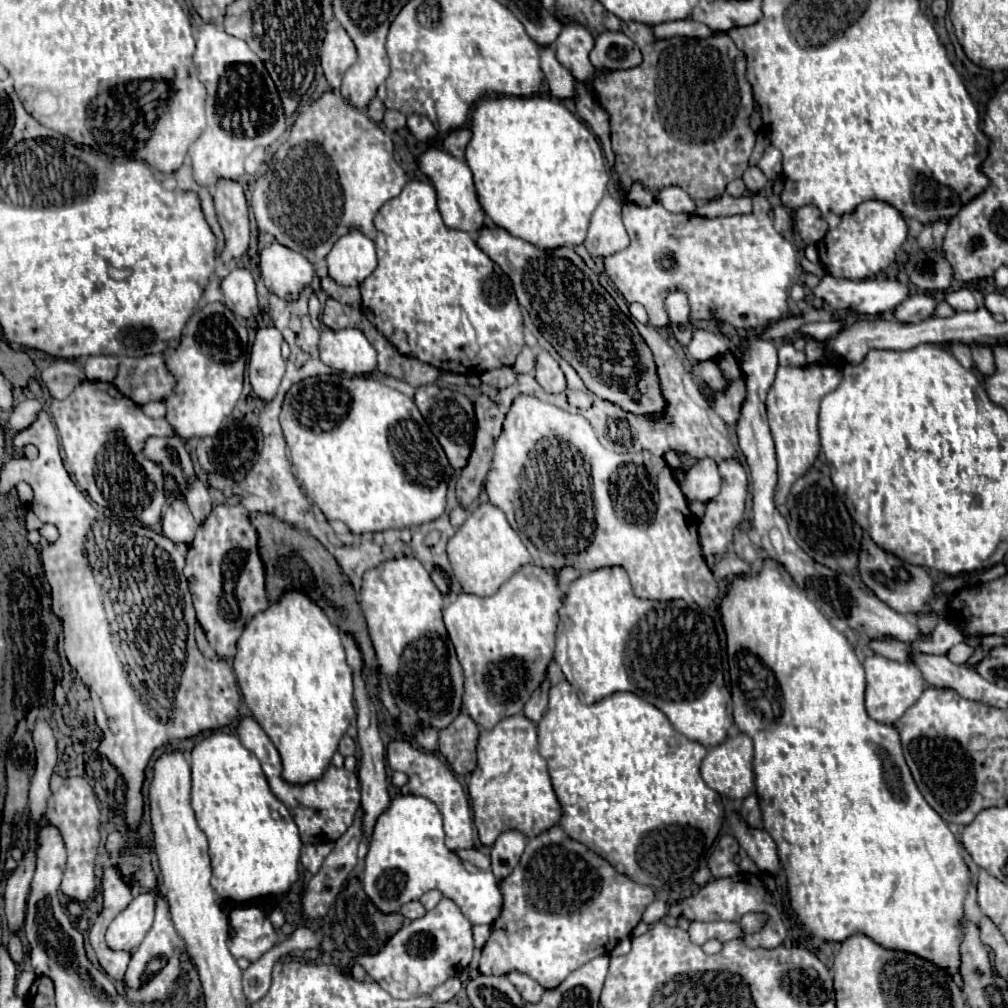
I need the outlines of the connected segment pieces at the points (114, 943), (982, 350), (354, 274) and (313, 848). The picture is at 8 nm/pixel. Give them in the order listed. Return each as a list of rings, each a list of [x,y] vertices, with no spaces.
[[[152,892],[138,894],[126,910],[122,910],[106,932],[106,944],[110,950],[134,952],[144,940],[146,932],[154,922],[154,900]]]
[[[972,346],[972,356],[976,362],[976,368],[984,376],[992,376],[996,372],[996,362],[994,362],[994,354],[990,346]]]
[[[360,230],[340,236],[326,256],[330,278],[340,286],[358,286],[376,268],[376,246]]]
[[[334,842],[304,844],[302,850],[300,850],[300,862],[302,862],[302,866],[304,866],[308,872],[316,874],[318,868],[320,868],[320,864],[322,864],[322,860],[330,854],[332,846],[334,846]]]

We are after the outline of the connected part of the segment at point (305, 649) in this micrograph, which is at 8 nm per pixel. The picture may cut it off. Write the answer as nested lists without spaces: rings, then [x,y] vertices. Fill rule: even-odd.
[[[288,594],[284,602],[272,604],[264,614],[256,614],[240,636],[234,672],[246,706],[280,752],[282,778],[288,784],[320,780],[338,750],[340,738],[350,726],[350,716],[356,716],[352,668],[346,662],[340,634],[328,618],[324,618],[324,612],[314,602],[308,602],[304,594]]]

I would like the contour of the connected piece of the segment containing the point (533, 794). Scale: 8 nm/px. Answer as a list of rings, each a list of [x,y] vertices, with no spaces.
[[[524,714],[500,720],[492,730],[482,730],[478,738],[478,766],[470,776],[468,794],[474,810],[474,824],[480,842],[492,846],[506,828],[516,828],[524,836],[536,836],[560,820],[560,804],[552,790],[544,758],[536,750],[536,724]]]

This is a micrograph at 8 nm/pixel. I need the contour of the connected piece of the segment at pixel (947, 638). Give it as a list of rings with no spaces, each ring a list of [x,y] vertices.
[[[940,620],[932,632],[932,642],[918,642],[910,648],[910,652],[930,652],[930,654],[944,654],[948,652],[954,644],[962,642],[964,634],[960,628],[954,624]]]

